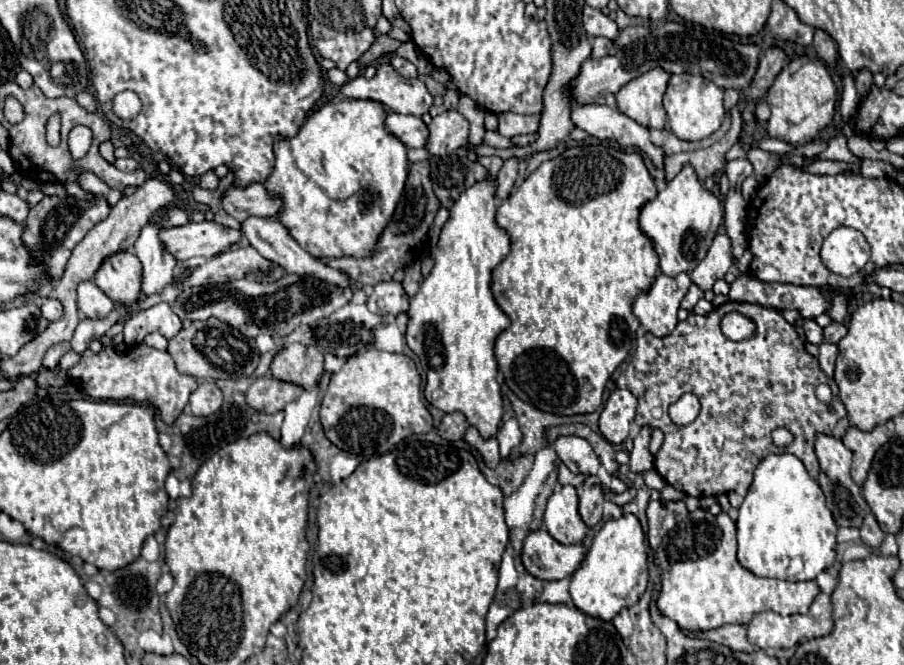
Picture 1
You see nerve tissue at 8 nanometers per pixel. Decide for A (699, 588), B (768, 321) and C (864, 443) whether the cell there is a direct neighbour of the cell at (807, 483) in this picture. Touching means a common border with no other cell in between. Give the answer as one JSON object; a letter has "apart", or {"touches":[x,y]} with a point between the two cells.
{"A":{"touches":[756,574]},"B":{"touches":[780,453]},"C":"apart"}

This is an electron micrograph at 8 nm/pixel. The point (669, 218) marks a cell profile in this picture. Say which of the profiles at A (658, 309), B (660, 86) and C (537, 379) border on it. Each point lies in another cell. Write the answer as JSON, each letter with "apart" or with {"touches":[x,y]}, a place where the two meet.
{"A":{"touches":[675,275]},"B":"apart","C":{"touches":[645,233]}}

